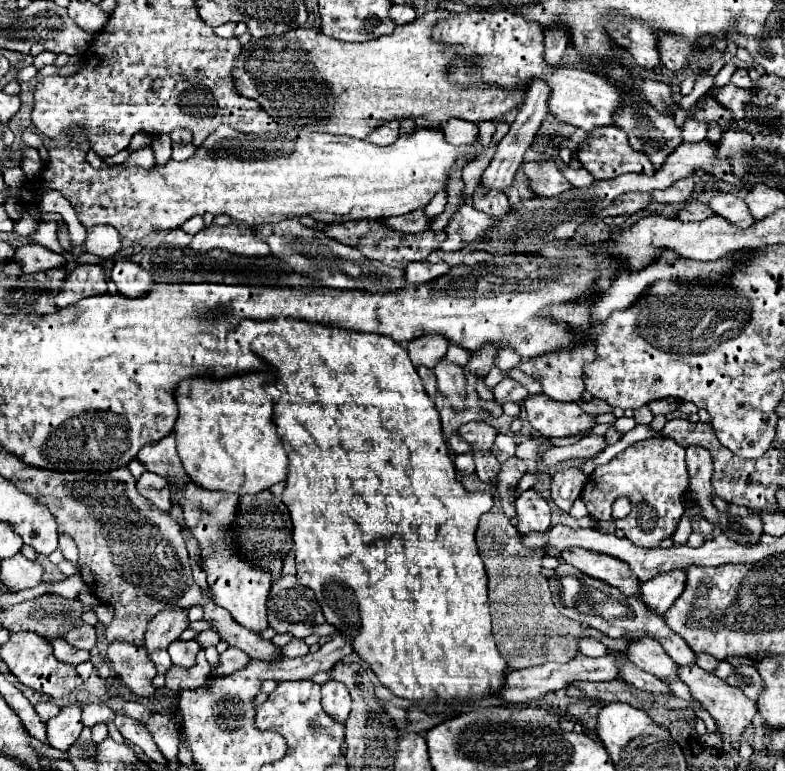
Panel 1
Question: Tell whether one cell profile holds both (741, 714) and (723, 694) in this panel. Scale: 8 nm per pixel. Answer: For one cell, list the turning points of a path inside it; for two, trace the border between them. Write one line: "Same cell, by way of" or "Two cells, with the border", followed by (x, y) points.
Same cell, by way of (734, 704)

